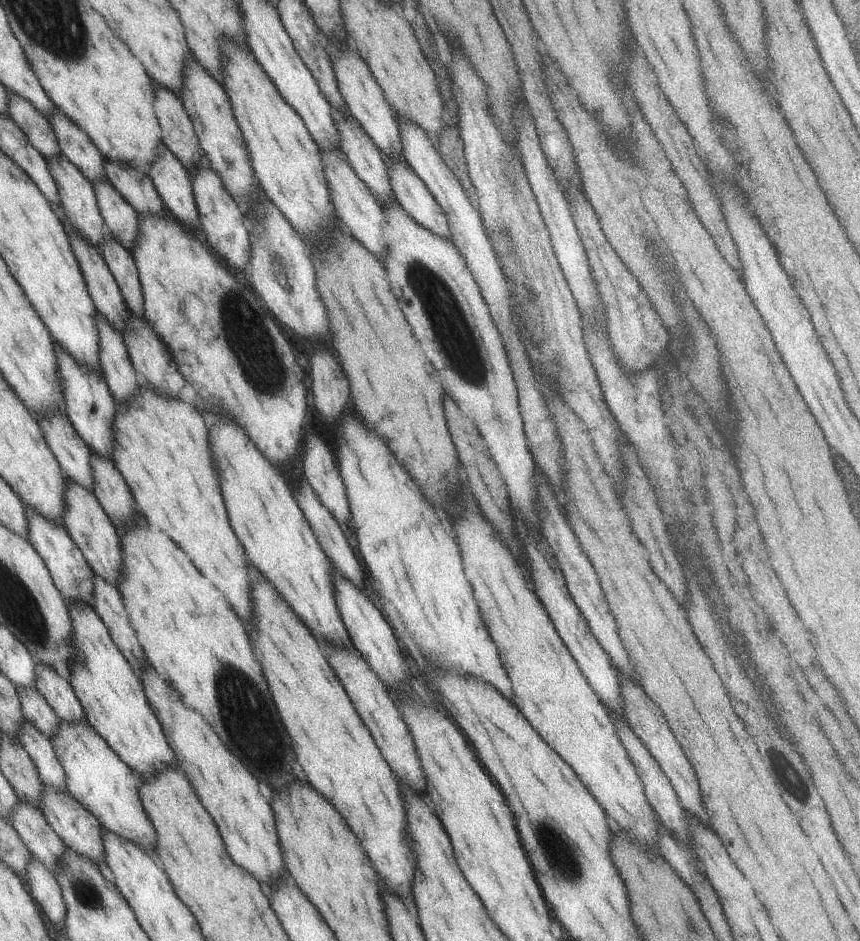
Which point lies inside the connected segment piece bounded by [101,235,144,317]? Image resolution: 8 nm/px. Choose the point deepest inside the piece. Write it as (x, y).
(120, 261)

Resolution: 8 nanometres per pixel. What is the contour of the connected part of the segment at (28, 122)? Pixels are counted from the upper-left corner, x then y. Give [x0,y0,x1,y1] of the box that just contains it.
[7,90,61,160]

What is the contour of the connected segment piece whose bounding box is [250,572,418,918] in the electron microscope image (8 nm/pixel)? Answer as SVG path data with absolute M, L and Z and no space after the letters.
M256 572L254 584L252 584L252 600L254 600L254 616L250 622L250 640L254 644L254 654L258 656L262 664L262 672L266 676L272 700L278 708L278 714L284 722L284 728L288 736L292 738L292 748L298 756L298 762L302 764L308 782L316 792L320 792L324 798L330 798L330 804L344 816L352 832L358 836L364 852L368 854L372 868L378 872L378 876L384 880L384 884L400 894L416 916L416 906L410 896L410 884L414 876L414 856L408 844L406 836L406 822L404 822L404 804L398 792L398 780L392 776L390 766L382 760L380 750L376 748L368 728L358 718L354 706L350 704L342 684L334 676L332 668L326 662L324 652L320 650L318 642L312 638L310 630L300 622L298 615L290 608L290 605L278 596L278 591L270 586L262 574Z

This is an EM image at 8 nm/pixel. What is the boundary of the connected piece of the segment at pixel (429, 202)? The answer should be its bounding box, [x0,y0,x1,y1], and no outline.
[384,156,450,239]

